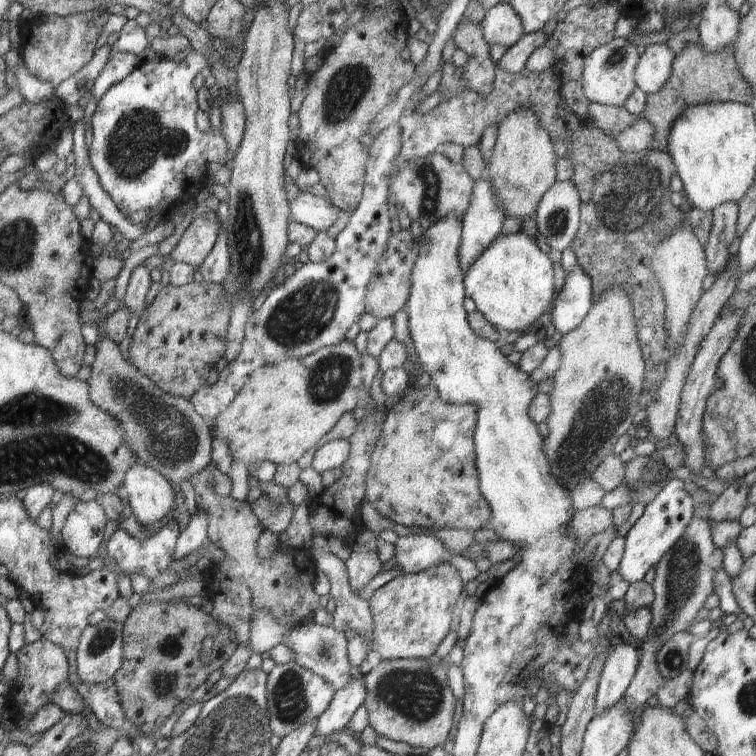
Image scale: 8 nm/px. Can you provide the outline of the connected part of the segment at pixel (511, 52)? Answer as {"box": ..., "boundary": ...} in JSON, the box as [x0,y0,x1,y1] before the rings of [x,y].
{"box":[496,31,551,73],"boundary":[[[544,31],[528,33],[522,36],[512,48],[507,48],[505,54],[496,63],[498,70],[521,73],[525,70],[526,61],[537,48],[545,46],[551,38]]]}

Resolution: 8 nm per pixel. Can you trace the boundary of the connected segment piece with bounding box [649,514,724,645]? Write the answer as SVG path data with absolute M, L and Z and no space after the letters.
M693 514L682 538L678 539L655 566L655 579L651 584L655 597L649 608L652 614L651 628L662 645L674 634L688 632L688 626L692 622L704 617L704 602L714 593L714 574L722 570L723 562L724 552L712 542L708 521Z

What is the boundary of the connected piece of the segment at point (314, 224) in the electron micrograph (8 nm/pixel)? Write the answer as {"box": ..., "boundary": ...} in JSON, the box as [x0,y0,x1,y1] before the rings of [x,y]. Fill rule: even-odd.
{"box":[290,192,341,232],"boundary":[[[300,192],[290,204],[292,220],[324,232],[339,218],[341,211],[321,196]]]}

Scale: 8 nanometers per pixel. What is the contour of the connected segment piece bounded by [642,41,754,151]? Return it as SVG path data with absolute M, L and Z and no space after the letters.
M698 41L696 44L685 45L683 50L675 55L668 82L654 94L647 95L646 110L642 113L642 116L654 126L653 143L656 149L667 151L664 146L667 145L672 124L688 106L730 101L752 104L754 94L750 90L748 80L742 78L732 52L734 52L734 43L718 52L706 52L704 46Z

